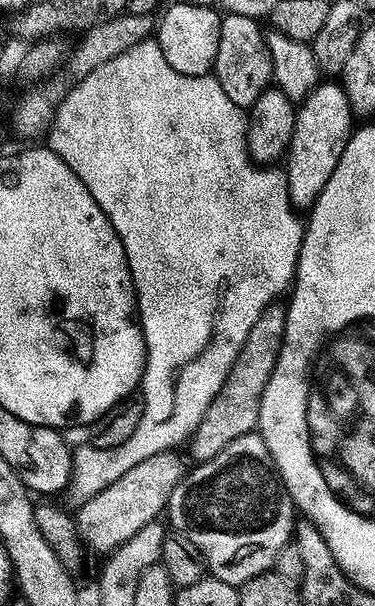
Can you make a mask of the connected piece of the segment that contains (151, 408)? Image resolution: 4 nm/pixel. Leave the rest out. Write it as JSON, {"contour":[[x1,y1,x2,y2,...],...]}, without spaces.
{"contour":[[154,38,142,39,125,53,117,53,113,61,105,61,105,65,97,65,93,73,74,84,75,88,62,100,58,100,55,108,55,120,51,123,51,130,45,139,51,151,81,177,85,189,93,193,93,201,101,205,101,213,109,217,117,237,121,237,121,245,125,249,125,257,129,261,129,273,133,277,135,297,137,300,137,318,139,326,143,328,143,340,147,346,147,364,143,370,143,383,141,394,143,397,143,416,137,425,133,437,129,441,121,441,121,445,101,449,84,445,75,447,71,457,71,479,69,492,75,505,82,505,90,501,102,487,113,485,117,477,129,473,133,465,145,461,162,451,179,449,194,435,197,425,201,425,201,417,205,417,205,409,217,397,221,385,225,385,225,377,237,361,237,353,245,345,245,337,249,337,249,329,253,329,254,322,261,315,264,308,279,297,283,290,286,292,292,286,295,277,295,267,299,263,299,250,303,244,304,224,299,223,296,210,291,205,291,198,287,193,287,177,282,170,272,169,267,165,252,163,251,156,247,153,247,120,244,108,233,105,215,80,214,74,186,75,177,73,169,61,161,53,158,42]]}

